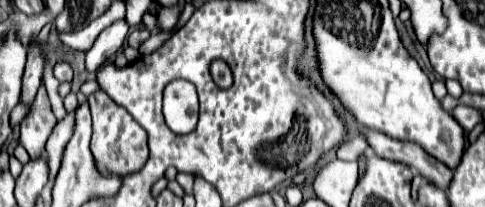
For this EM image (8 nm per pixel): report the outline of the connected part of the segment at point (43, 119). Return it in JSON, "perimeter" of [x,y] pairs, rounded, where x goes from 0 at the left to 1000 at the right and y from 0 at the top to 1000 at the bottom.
{"perimeter":[[[87,411],[78,430],[70,507],[64,507],[62,556],[41,604],[41,700],[49,700],[62,758],[82,758],[111,604],[115,604],[115,565],[103,527],[103,488]]]}

